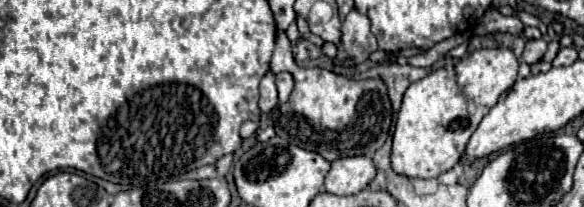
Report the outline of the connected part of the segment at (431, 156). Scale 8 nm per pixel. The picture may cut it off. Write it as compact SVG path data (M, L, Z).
M494 47L494 49L478 49L468 53L454 69L436 69L424 79L412 83L402 99L402 107L396 121L394 141L392 141L392 169L406 177L432 179L440 173L448 171L454 165L456 157L460 157L466 149L470 135L476 131L482 117L496 105L502 91L508 91L518 77L518 59L512 49Z

